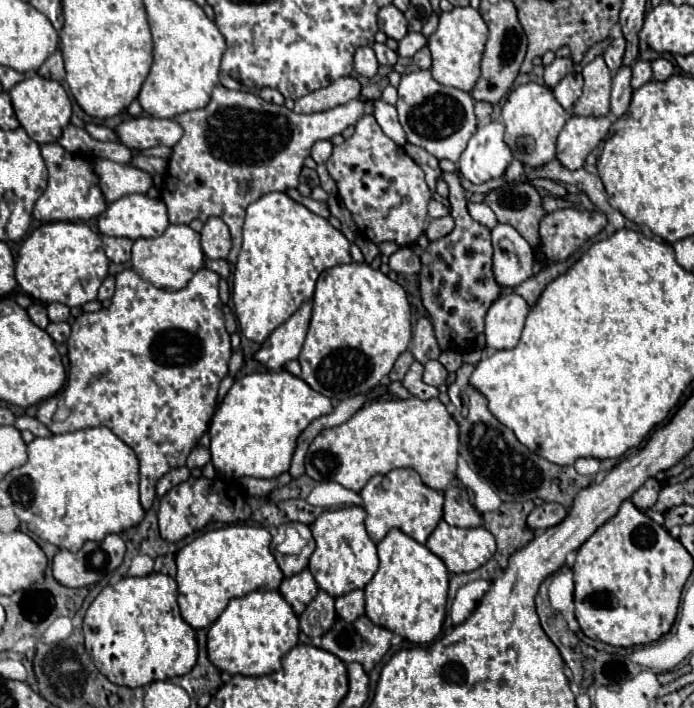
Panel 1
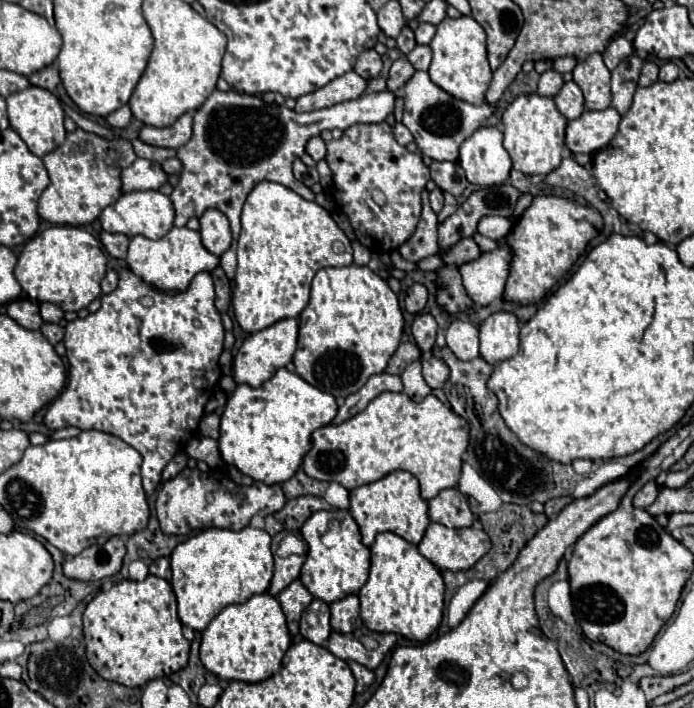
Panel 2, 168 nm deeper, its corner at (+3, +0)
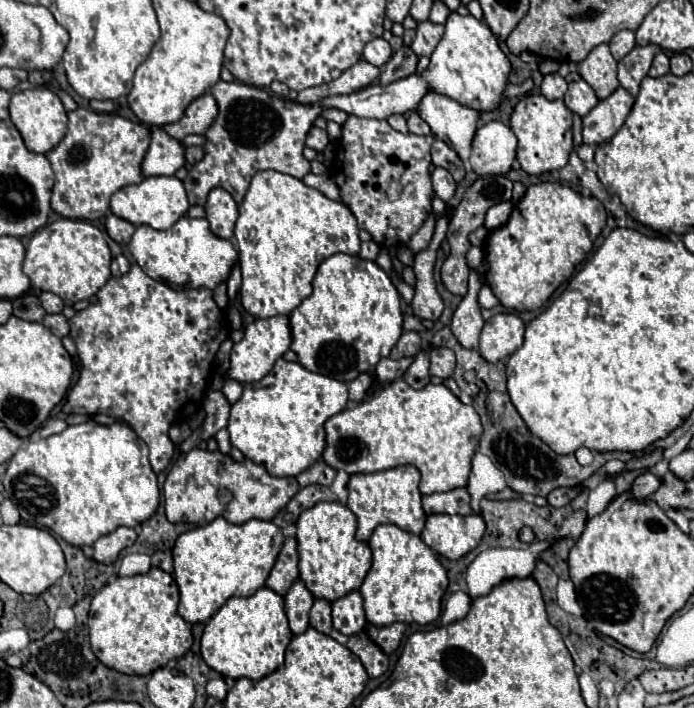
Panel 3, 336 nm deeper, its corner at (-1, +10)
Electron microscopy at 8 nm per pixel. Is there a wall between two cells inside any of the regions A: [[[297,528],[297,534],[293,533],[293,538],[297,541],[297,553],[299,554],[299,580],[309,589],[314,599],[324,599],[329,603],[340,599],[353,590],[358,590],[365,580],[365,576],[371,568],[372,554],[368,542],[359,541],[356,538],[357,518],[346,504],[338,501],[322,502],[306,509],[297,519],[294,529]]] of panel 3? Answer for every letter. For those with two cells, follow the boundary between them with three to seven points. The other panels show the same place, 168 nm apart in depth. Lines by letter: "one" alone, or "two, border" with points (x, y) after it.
A: one

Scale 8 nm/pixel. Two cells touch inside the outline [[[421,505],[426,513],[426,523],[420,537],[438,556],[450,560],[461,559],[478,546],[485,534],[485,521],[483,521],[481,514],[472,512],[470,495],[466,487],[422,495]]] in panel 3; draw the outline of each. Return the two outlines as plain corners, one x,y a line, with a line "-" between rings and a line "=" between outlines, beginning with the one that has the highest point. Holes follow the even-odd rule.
466,487
422,495
421,505
426,516
434,514
470,515
470,495
=
434,514
426,516
420,537
438,556
458,560
478,546
485,530
481,514

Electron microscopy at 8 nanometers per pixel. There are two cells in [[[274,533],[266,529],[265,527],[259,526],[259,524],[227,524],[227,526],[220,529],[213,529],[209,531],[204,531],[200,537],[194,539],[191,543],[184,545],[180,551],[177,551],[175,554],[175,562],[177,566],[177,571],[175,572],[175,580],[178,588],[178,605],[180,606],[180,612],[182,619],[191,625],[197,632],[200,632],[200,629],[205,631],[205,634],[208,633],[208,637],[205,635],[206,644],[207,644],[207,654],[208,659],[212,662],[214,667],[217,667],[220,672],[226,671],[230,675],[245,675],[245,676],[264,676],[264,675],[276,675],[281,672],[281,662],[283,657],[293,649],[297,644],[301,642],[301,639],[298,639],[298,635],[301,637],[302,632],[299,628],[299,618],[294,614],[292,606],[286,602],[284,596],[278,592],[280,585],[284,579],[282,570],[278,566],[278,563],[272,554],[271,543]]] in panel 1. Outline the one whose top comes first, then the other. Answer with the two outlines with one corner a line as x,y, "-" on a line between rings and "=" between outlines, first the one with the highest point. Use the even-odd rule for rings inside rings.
227,524
220,529
204,531
175,554
178,605
182,619
197,632
209,629
224,612
230,600
252,591
279,589
284,575
272,554
274,533
259,524
=
278,590
252,591
229,601
224,612
206,629
208,659
220,672
230,675
264,676
281,672
283,657
301,642
298,616

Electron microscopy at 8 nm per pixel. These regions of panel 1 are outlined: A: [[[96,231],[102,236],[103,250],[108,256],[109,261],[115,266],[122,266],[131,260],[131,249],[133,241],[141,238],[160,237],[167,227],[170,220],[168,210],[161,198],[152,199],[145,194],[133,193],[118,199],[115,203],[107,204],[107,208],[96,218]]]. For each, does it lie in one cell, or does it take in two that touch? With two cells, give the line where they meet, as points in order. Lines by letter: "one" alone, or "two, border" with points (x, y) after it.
A: two, border (102, 236), (125, 236), (132, 242)

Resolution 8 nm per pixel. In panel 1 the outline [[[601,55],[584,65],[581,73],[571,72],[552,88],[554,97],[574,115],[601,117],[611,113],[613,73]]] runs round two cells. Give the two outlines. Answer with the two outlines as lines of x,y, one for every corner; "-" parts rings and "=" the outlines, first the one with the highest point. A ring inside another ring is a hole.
601,55
581,70
583,93
570,114
601,117
611,113
611,83
613,73
=
571,72
562,78
556,87
552,88
558,103
571,113
572,108
583,93
583,78
581,73

